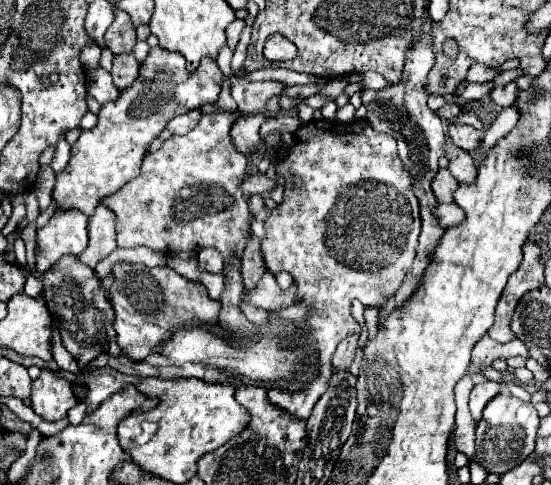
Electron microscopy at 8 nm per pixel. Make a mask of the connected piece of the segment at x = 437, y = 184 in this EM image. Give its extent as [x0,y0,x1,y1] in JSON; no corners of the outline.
[431,168,459,204]

